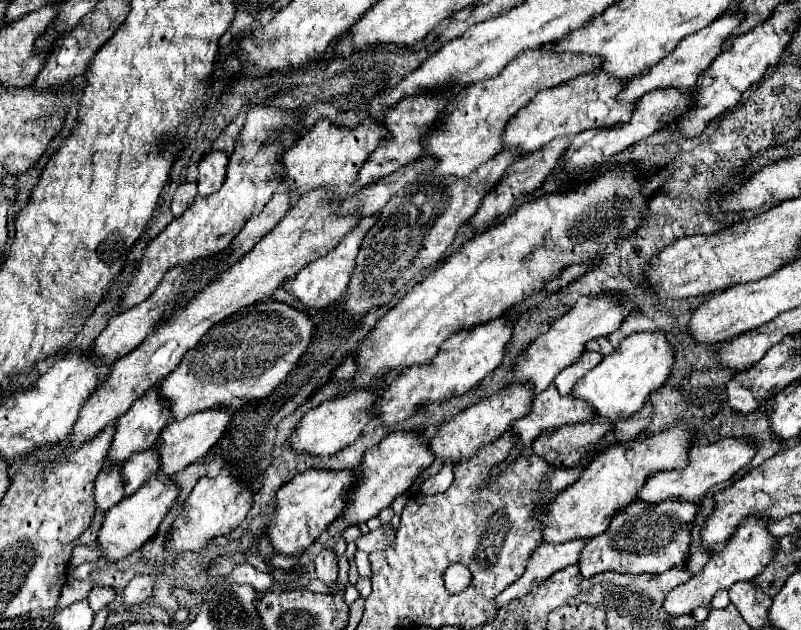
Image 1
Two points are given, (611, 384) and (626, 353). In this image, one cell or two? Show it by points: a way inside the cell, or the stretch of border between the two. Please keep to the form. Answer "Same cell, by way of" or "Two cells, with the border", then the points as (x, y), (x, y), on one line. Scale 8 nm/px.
Same cell, by way of (621, 369)

